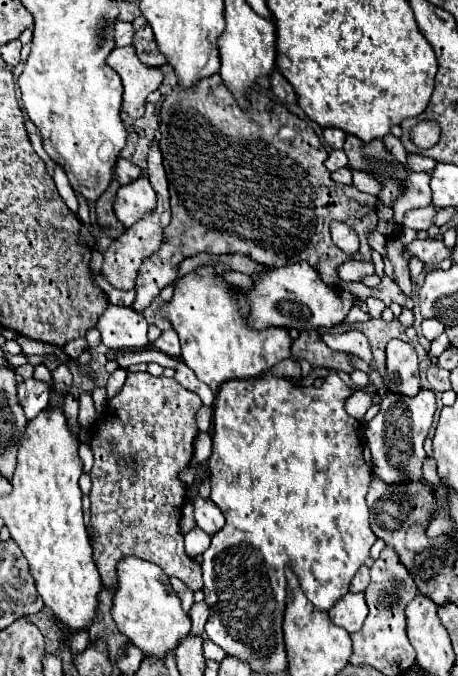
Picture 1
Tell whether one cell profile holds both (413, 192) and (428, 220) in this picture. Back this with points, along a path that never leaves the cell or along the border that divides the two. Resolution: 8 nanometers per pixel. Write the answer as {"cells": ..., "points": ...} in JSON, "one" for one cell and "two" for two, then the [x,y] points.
{"cells":"two","points":[[402,224],[403,215],[405,215],[405,213],[408,210],[413,210],[416,208],[432,205]]}

